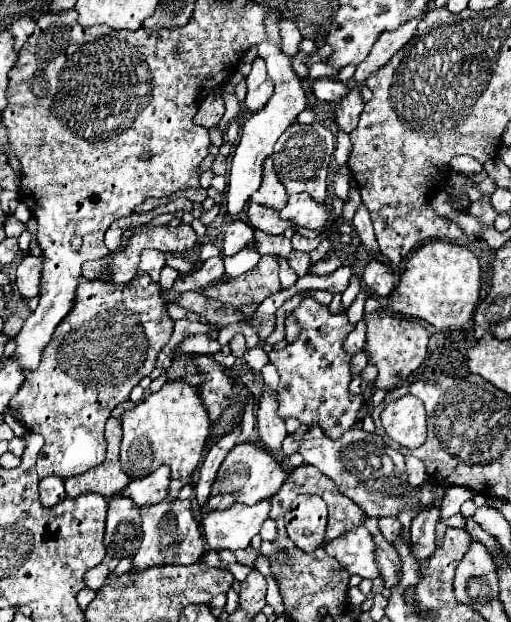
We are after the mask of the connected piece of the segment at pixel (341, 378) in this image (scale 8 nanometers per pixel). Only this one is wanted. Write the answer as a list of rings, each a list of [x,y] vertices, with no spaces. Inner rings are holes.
[[[311,296],[303,298],[303,302],[291,312],[291,316],[301,328],[299,338],[285,350],[269,352],[269,360],[277,368],[281,378],[277,414],[283,420],[293,416],[305,426],[319,424],[329,438],[339,438],[355,424],[357,412],[363,404],[363,396],[353,396],[347,390],[351,382],[351,358],[341,350],[343,340],[353,330],[353,324],[349,322],[347,314],[331,314],[329,306],[319,304]]]

